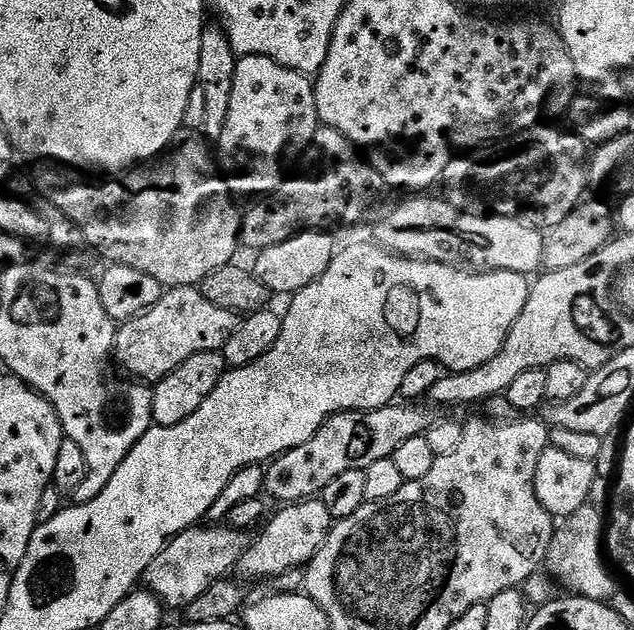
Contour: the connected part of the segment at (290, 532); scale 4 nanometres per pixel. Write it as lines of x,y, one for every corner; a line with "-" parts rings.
319,499
289,503
278,509
281,510
274,515
273,522
271,517
268,524
256,534
258,537
252,538
247,552
241,556
239,573
243,576
276,579
280,573
308,566
309,560
329,538
329,531
335,524
327,507
323,507

